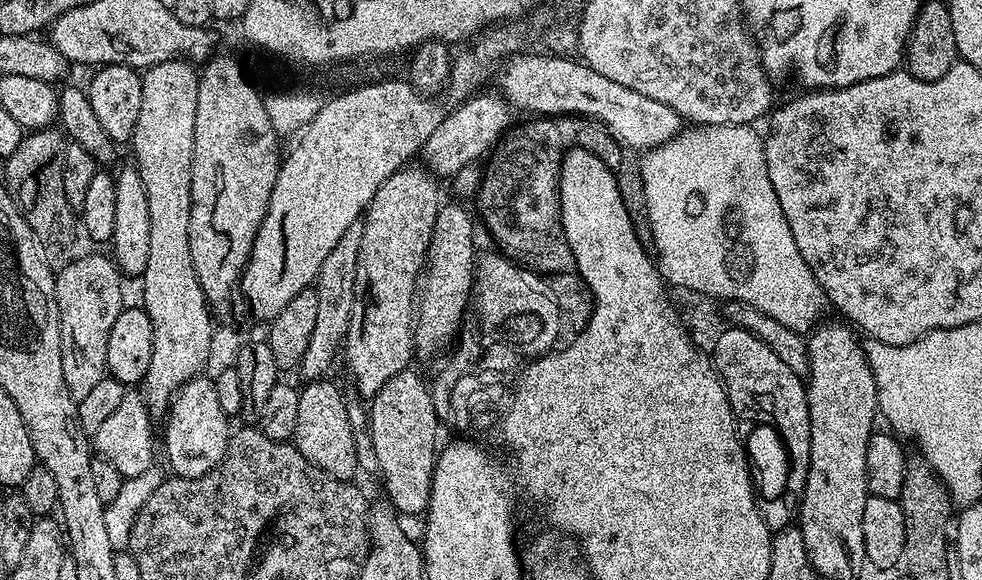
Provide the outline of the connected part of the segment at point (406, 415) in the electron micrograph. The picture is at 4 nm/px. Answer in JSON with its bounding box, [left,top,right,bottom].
[367,370,438,517]

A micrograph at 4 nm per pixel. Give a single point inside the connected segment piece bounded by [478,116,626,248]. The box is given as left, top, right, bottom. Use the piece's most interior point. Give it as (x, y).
(523, 169)

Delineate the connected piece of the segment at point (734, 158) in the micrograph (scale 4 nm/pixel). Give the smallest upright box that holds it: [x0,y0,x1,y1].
[640,124,826,334]

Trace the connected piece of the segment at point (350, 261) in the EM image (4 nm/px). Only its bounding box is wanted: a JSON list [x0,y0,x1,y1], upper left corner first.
[299,219,364,381]

